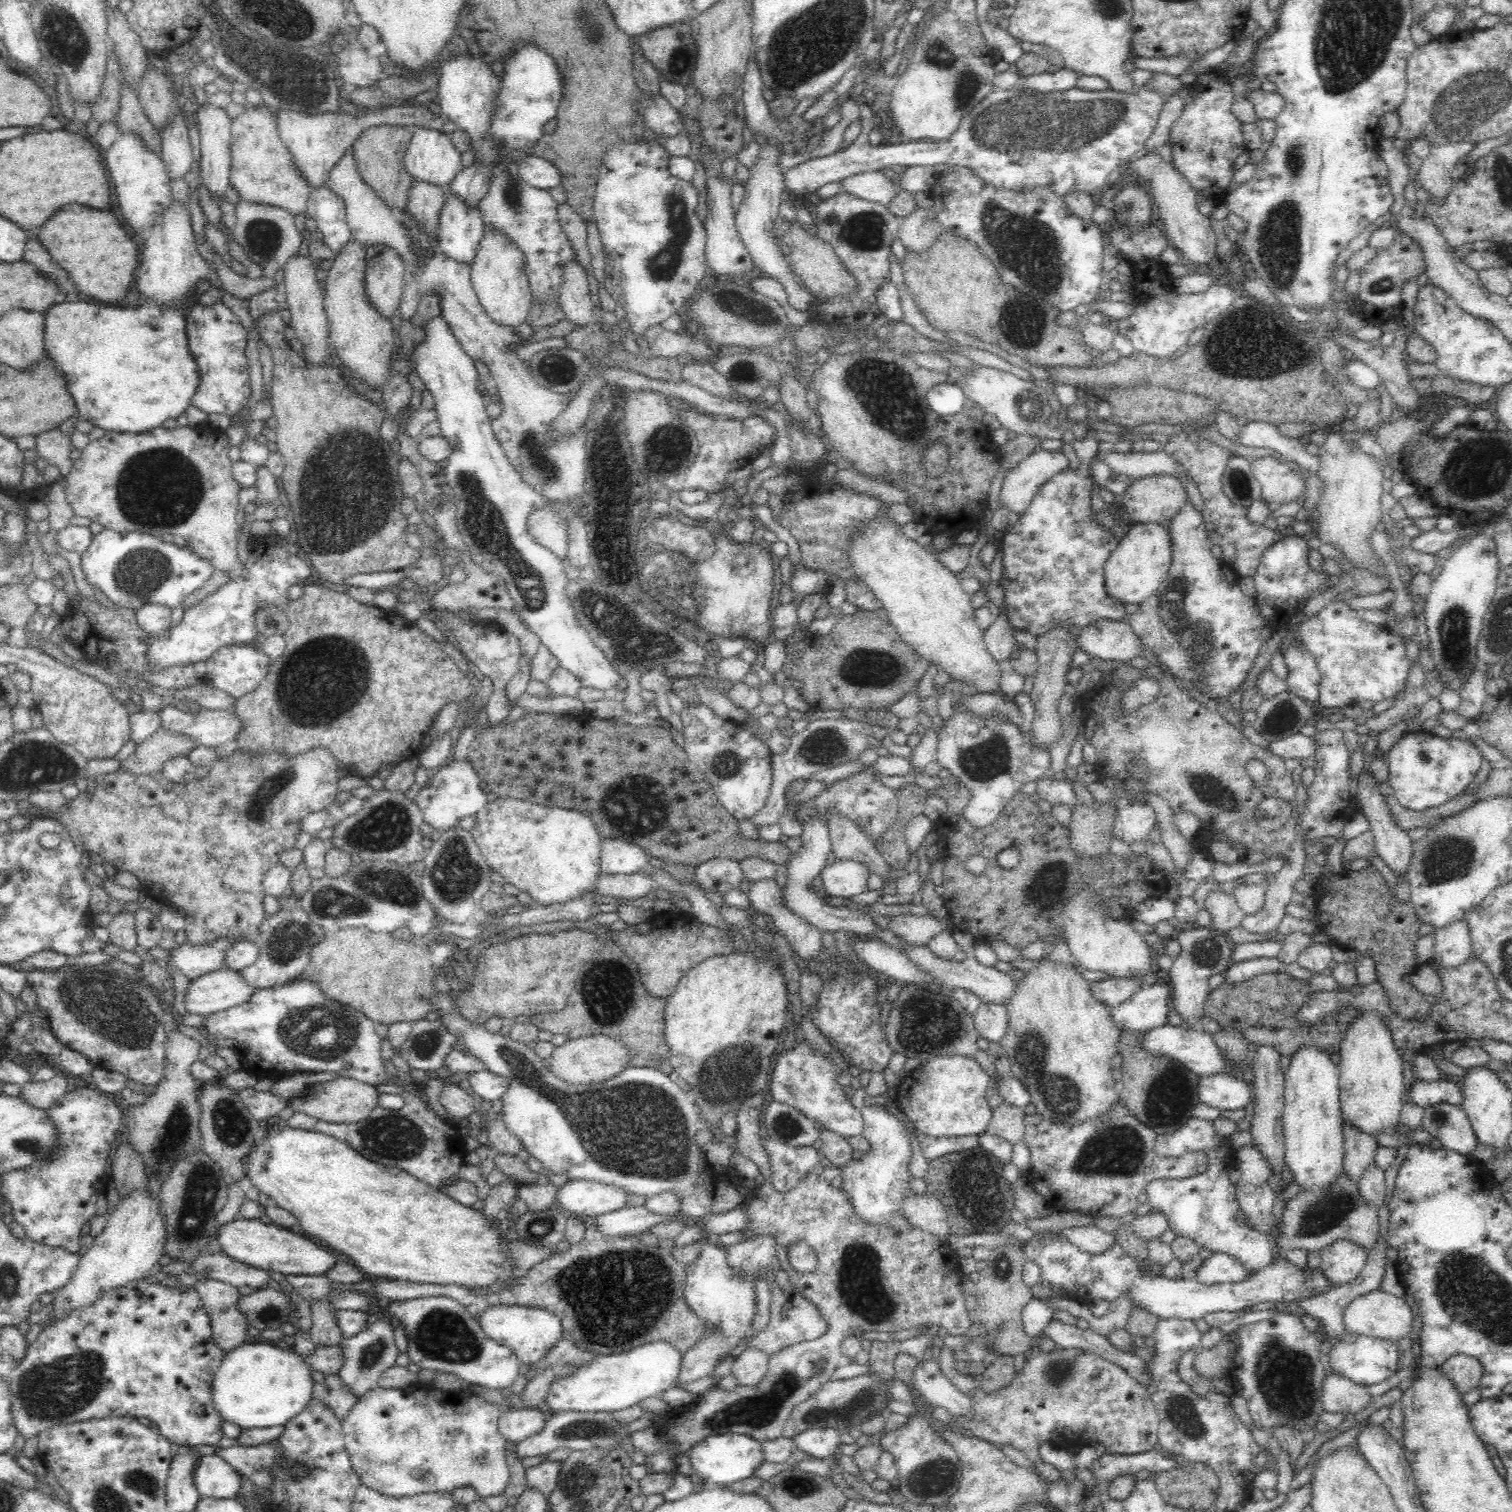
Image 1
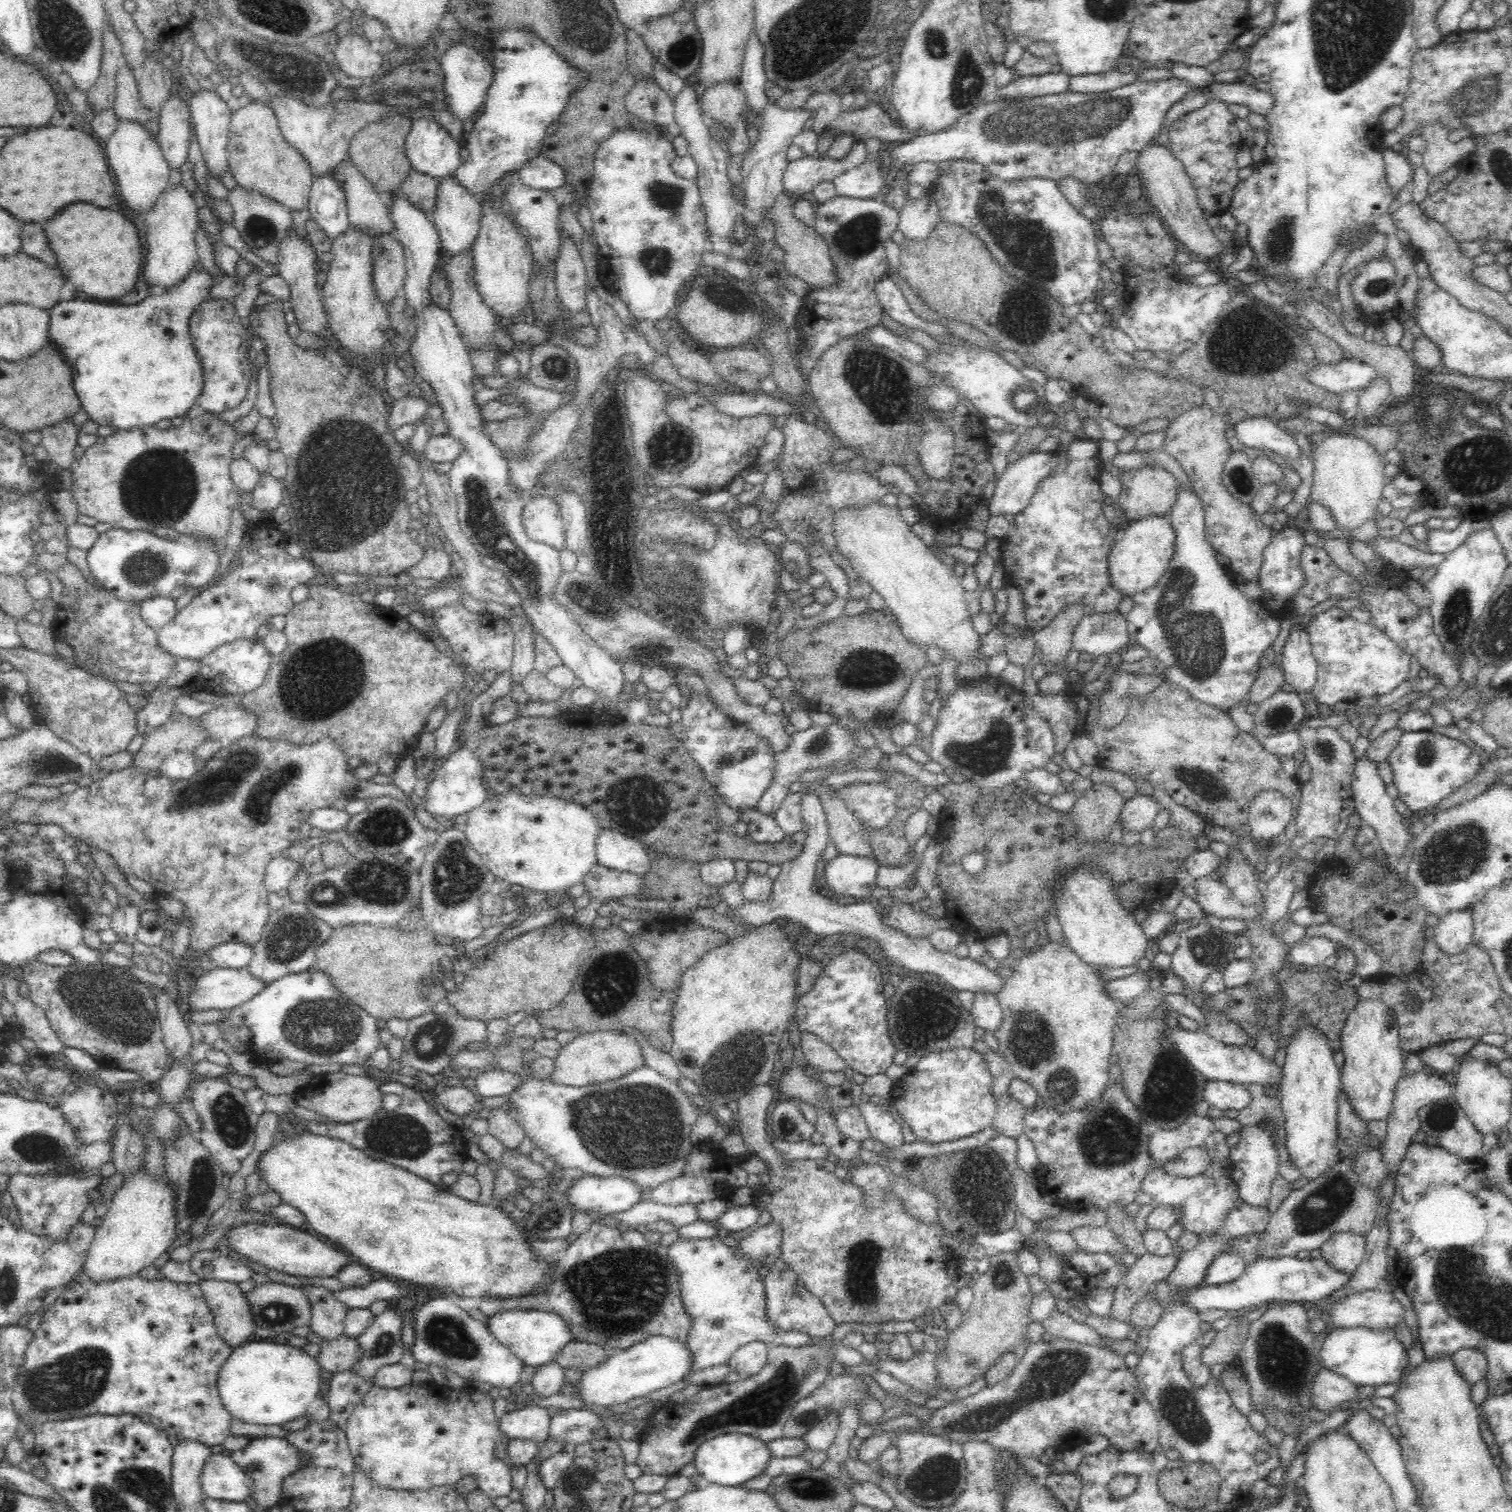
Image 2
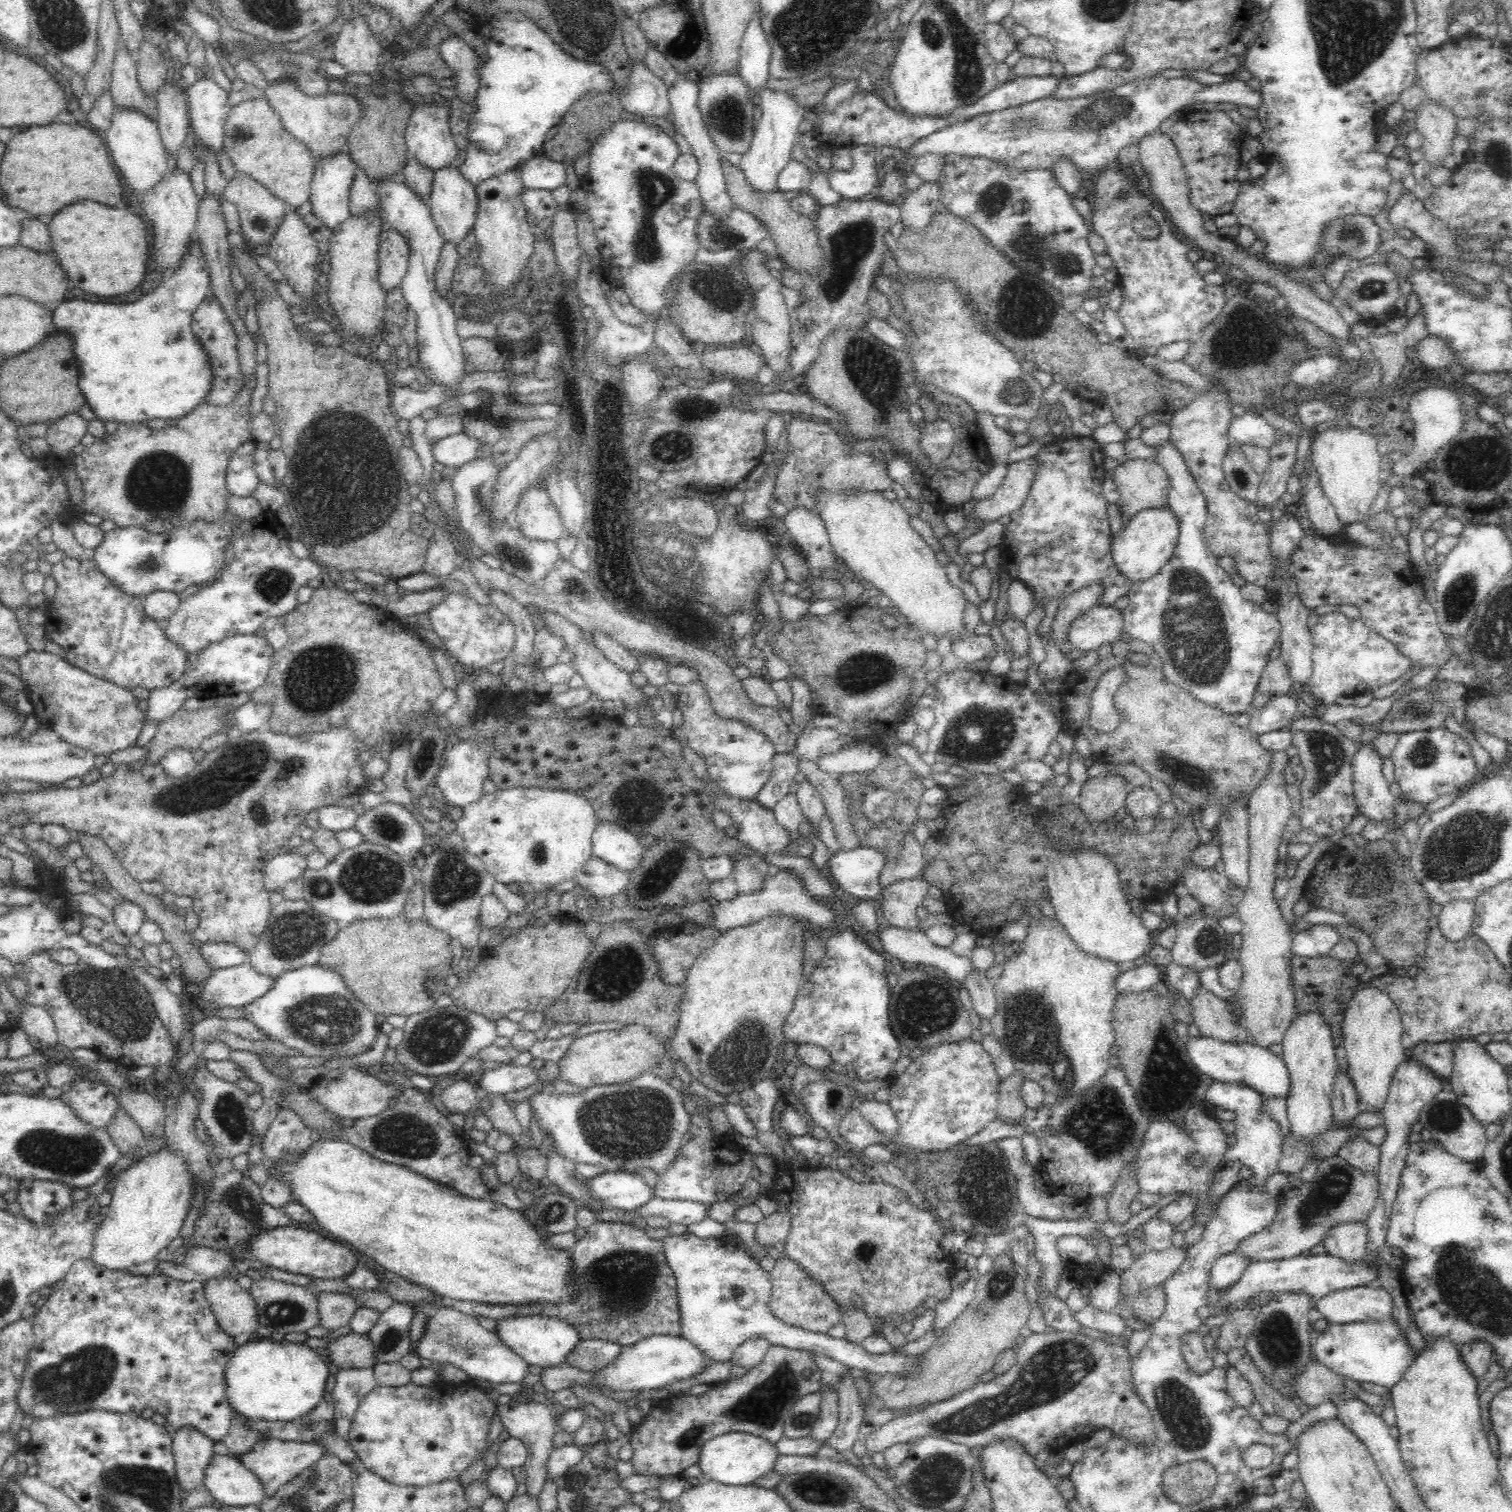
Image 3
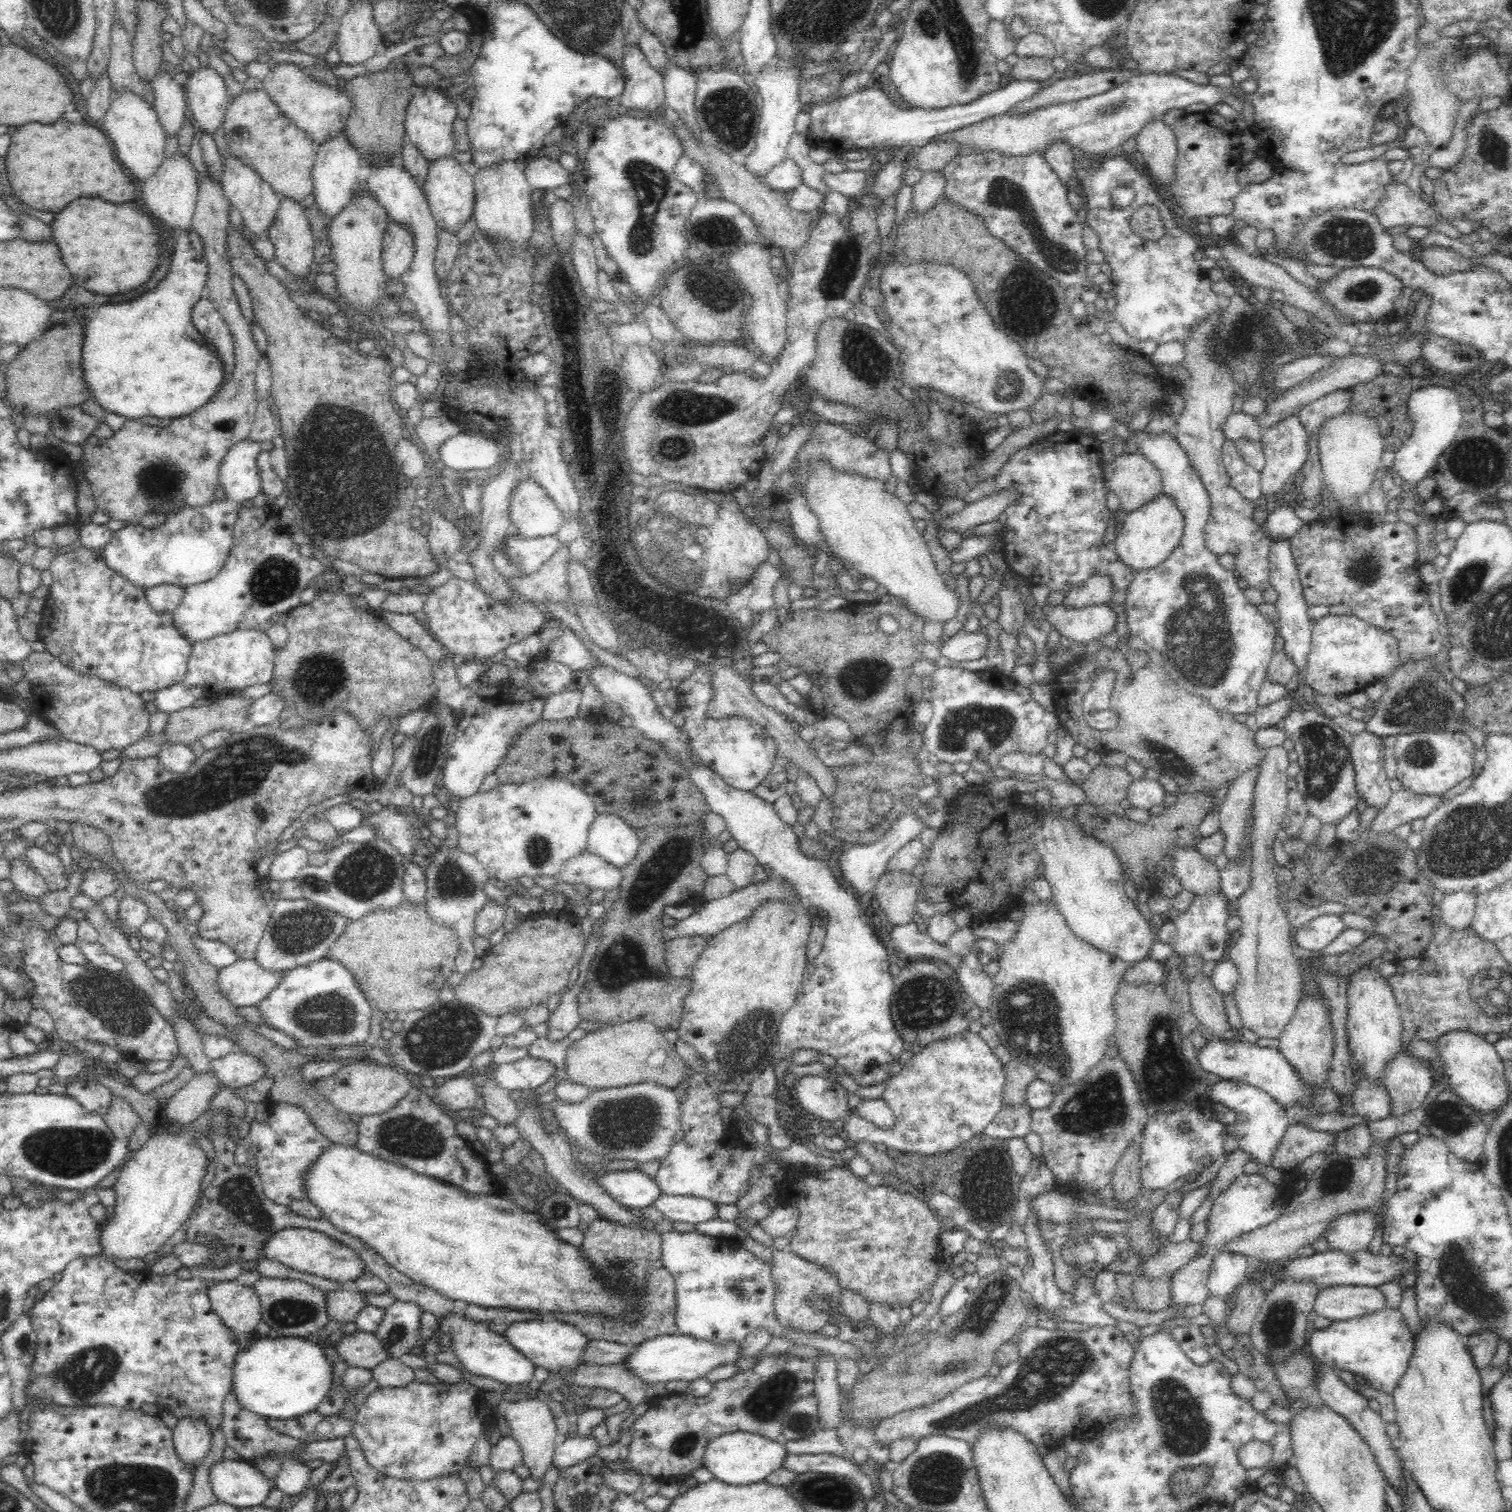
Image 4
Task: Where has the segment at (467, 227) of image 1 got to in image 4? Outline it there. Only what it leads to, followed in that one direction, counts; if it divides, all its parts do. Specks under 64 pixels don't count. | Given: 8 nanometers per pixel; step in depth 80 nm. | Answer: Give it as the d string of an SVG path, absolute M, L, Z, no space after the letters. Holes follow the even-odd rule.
M454 157L438 159L429 164L428 178L423 186L423 192L427 198L431 214L438 225L439 230L456 233L472 217L475 205L475 186L473 176L468 174L460 165L460 162L454 160Z

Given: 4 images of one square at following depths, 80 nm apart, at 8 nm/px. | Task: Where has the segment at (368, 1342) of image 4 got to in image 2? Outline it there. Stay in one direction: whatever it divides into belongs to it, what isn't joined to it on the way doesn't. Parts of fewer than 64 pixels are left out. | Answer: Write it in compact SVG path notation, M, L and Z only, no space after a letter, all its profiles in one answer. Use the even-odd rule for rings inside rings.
M345 1335L332 1342L323 1342L320 1349L314 1358L322 1369L332 1375L348 1371L353 1363L359 1361L361 1354L356 1337L349 1338Z

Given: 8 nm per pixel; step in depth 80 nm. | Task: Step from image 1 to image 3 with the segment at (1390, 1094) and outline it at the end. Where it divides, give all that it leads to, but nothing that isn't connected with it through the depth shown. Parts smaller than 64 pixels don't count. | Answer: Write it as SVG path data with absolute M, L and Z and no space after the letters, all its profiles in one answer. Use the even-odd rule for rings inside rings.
M1361 984L1347 1002L1342 1023L1341 1044L1348 1058L1348 1077L1356 1089L1361 1113L1380 1113L1389 1093L1392 1077L1405 1062L1405 1048L1401 1045L1402 1021L1398 1007L1388 994L1367 984Z

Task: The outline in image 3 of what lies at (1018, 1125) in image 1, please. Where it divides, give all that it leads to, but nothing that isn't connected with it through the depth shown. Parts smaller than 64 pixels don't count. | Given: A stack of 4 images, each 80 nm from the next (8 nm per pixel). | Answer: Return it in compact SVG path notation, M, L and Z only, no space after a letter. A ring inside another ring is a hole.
M1014 1070L1003 1083L999 1083L996 1119L1006 1123L1017 1123L1023 1120L1027 1106L1024 1104L1024 1099L1020 1097L1020 1086L1024 1081L1024 1075Z

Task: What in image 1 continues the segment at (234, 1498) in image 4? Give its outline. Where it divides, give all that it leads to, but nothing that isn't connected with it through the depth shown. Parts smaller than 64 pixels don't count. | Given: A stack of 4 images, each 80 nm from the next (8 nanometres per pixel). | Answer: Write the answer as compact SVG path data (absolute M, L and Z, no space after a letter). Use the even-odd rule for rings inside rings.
M202 1456L193 1471L194 1487L202 1497L233 1498L240 1490L240 1476L218 1456Z

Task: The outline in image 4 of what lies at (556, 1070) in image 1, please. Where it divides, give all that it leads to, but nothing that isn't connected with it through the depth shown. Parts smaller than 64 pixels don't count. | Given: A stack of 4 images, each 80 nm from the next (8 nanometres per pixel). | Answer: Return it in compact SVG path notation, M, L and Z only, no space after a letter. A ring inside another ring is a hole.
M628 1021L587 1032L583 1038L570 1044L565 1056L565 1068L560 1075L591 1090L628 1086L636 1082L657 1082L675 1089L693 1071L692 1062L680 1056L675 1045L666 1041L654 1023Z

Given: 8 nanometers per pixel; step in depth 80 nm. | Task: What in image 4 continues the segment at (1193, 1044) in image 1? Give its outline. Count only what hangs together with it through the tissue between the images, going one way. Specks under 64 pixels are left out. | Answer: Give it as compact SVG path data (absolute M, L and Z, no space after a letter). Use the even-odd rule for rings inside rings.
M1222 1039L1207 1040L1207 1042L1196 1049L1196 1060L1200 1067L1210 1074L1216 1074L1224 1080L1236 1081L1252 1085L1258 1090L1268 1093L1276 1102L1291 1108L1294 1104L1313 1102L1313 1106L1321 1106L1326 1113L1334 1113L1338 1108L1338 1095L1328 1085L1319 1091L1312 1089L1312 1085L1304 1083L1296 1073L1294 1067L1286 1060L1286 1057L1277 1049L1260 1047L1243 1040L1224 1041Z

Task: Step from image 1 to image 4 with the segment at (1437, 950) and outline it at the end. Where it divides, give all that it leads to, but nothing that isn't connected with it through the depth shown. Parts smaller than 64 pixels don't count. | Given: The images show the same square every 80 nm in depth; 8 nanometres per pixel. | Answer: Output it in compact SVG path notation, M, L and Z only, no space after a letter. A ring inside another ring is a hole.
M1458 892L1448 894L1443 899L1437 913L1441 916L1446 927L1452 931L1462 931L1471 927L1476 913L1476 895Z

